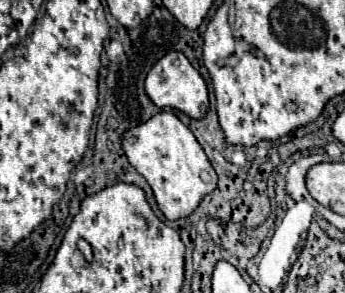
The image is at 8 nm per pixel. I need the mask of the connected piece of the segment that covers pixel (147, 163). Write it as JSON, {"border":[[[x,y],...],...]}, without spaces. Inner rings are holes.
{"border":[[[161,111],[147,119],[147,123],[131,127],[131,131],[123,133],[121,145],[129,163],[147,179],[153,197],[167,219],[181,219],[193,213],[203,195],[211,193],[217,185],[217,173],[205,151],[197,143],[193,131],[175,113]]]}

